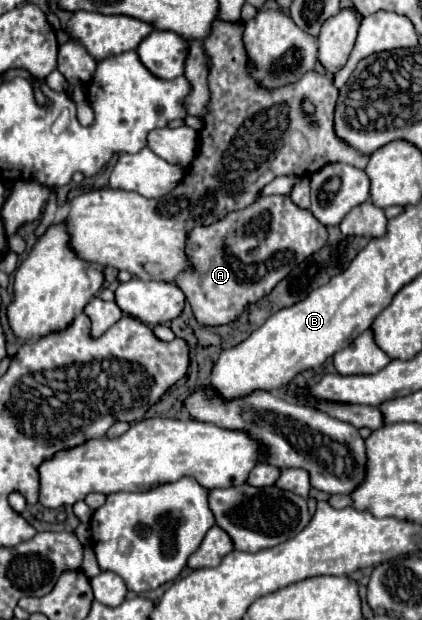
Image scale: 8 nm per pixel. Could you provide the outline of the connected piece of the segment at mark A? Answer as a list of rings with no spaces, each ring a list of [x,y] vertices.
[[[260,196],[252,206],[230,212],[212,226],[190,232],[186,254],[192,270],[182,272],[176,284],[192,304],[194,316],[206,326],[232,322],[242,310],[270,294],[300,262],[318,252],[328,240],[328,230],[310,210],[292,202],[290,196]]]

